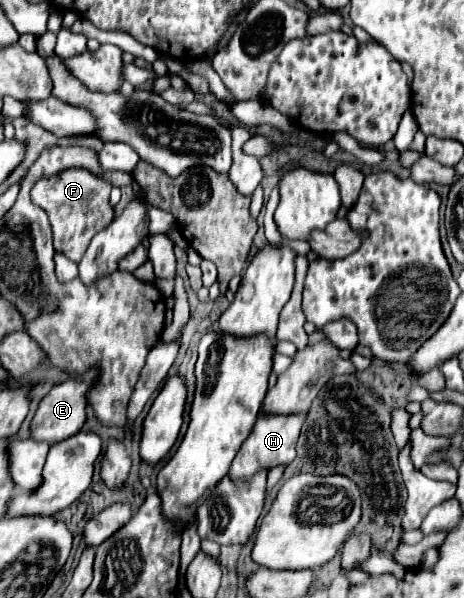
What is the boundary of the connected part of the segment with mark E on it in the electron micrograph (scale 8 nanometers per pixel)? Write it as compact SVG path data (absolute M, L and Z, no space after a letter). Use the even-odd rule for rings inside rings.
M71 378L63 384L57 384L49 390L49 394L39 402L37 412L31 420L31 436L45 444L57 444L73 434L77 434L85 422L85 382L81 378Z

